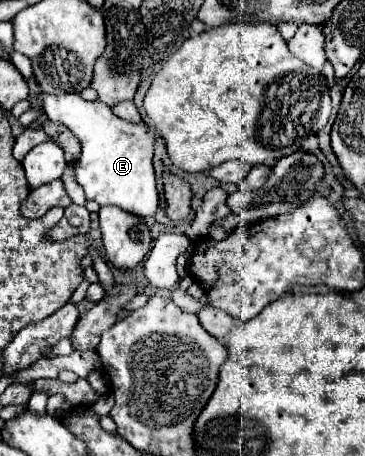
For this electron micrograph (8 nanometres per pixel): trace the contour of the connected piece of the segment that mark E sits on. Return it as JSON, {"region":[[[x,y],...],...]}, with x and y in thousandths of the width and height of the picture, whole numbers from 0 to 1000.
{"region":[[[181,204],[164,213],[115,208],[121,248],[137,265],[170,270],[203,287],[225,314],[225,340],[203,357],[208,393],[225,406],[236,436],[268,450],[318,450],[340,463],[422,485],[433,458],[433,414],[422,397],[422,287],[395,270],[356,270],[307,248],[307,239],[274,221],[230,221],[219,208]]]}

